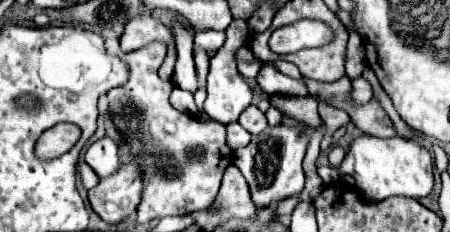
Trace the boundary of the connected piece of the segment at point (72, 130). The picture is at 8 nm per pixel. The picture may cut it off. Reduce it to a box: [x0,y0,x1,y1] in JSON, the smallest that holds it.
[37,123,81,159]

